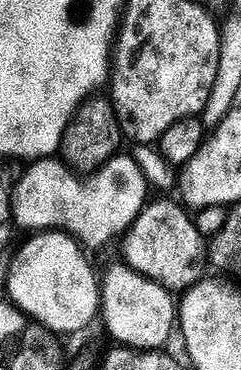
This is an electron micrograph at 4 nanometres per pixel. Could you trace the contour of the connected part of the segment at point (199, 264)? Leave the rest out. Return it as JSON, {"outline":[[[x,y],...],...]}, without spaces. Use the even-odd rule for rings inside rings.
{"outline":[[[148,202],[124,240],[126,264],[172,293],[185,293],[203,280],[207,266],[207,241],[194,218],[178,203]]]}

